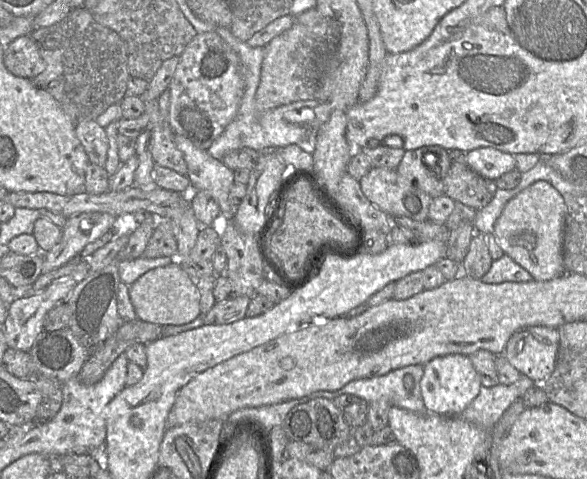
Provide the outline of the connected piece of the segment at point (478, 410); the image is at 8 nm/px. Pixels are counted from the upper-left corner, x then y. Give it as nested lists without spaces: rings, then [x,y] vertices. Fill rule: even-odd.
[[[521,373],[521,377],[513,384],[482,386],[477,397],[459,416],[467,422],[491,430],[510,405],[535,385],[532,379]]]

